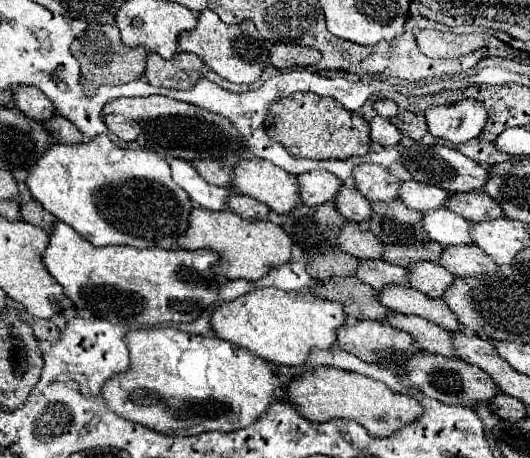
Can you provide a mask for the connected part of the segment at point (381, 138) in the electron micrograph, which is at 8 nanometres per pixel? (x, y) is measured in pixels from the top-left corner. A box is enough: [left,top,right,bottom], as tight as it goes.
[369,116,401,146]

